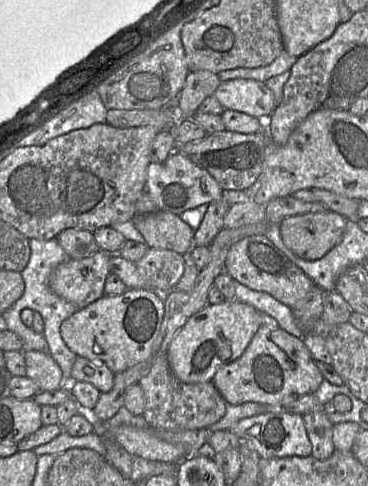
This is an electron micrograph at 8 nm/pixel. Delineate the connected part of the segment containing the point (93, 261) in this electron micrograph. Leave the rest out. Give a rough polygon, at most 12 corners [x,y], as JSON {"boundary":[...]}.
{"boundary":[[111,254],[63,262],[49,285],[86,307],[105,295]]}

